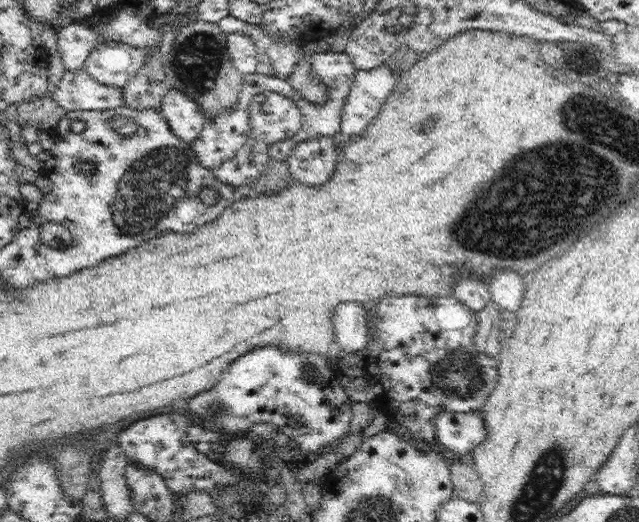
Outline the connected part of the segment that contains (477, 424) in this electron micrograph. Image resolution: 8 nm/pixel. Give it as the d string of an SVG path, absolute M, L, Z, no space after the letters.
M443 411L435 417L435 437L443 443L447 449L451 449L453 455L465 455L472 449L475 449L479 443L483 443L483 439L487 437L486 426L481 416L481 412L449 412Z

